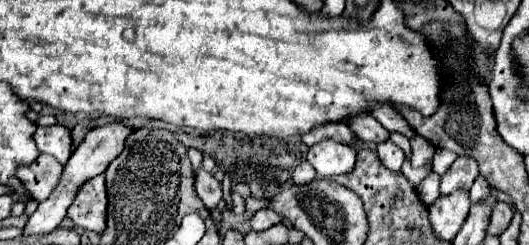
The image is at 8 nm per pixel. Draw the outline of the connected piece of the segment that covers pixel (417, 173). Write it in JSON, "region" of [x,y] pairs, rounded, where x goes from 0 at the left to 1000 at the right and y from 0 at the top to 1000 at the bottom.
{"region":[[[764,657],[760,702],[779,735],[779,751],[790,759],[790,751],[802,735],[802,718],[809,718],[817,702],[817,669],[813,665],[796,686],[781,686],[775,678],[773,657]]]}

